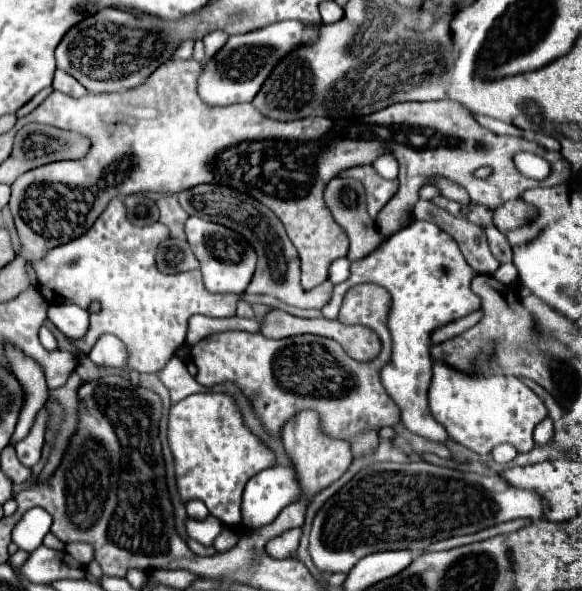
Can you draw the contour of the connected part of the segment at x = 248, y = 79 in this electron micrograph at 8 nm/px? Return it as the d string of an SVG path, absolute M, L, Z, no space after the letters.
M298 20L278 22L274 26L266 26L262 30L254 30L250 34L230 36L226 46L206 62L202 78L198 78L198 94L206 104L228 106L234 102L252 102L270 72L276 64L288 56L298 46L310 46L318 40L320 28L324 24L304 24Z

